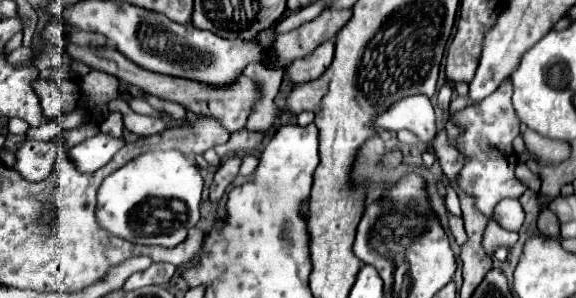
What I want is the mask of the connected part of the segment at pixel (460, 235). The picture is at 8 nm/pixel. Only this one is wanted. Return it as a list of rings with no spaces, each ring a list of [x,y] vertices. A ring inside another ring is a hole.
[[[447,212],[447,218],[449,218],[449,230],[455,236],[457,244],[463,244],[463,240],[467,240],[467,236],[465,236],[465,228],[463,228],[461,216],[455,216],[455,214]]]

